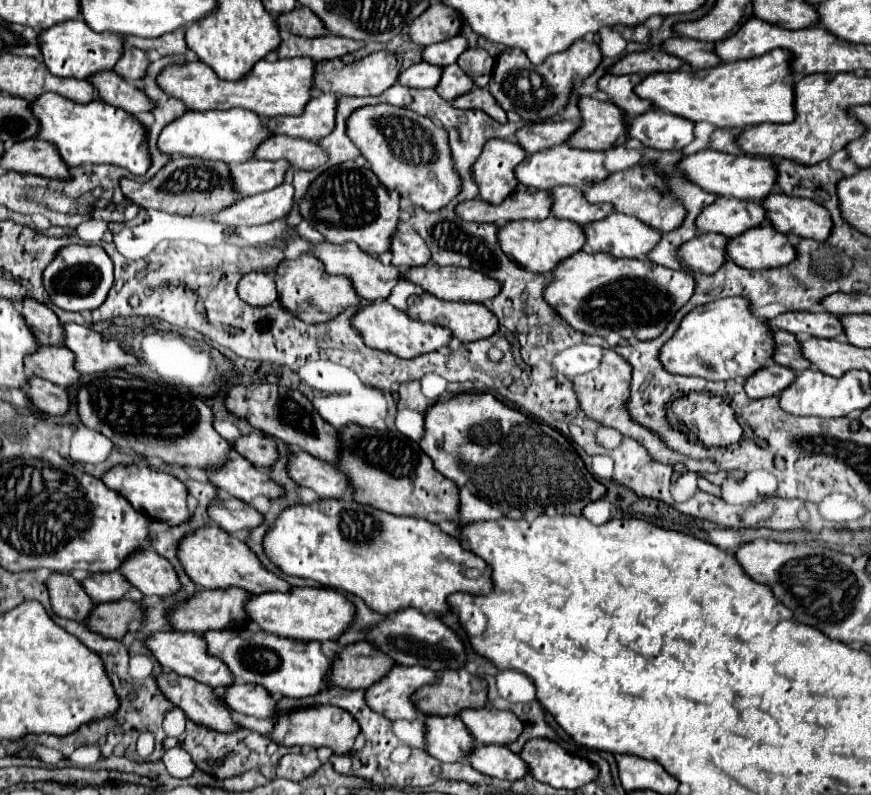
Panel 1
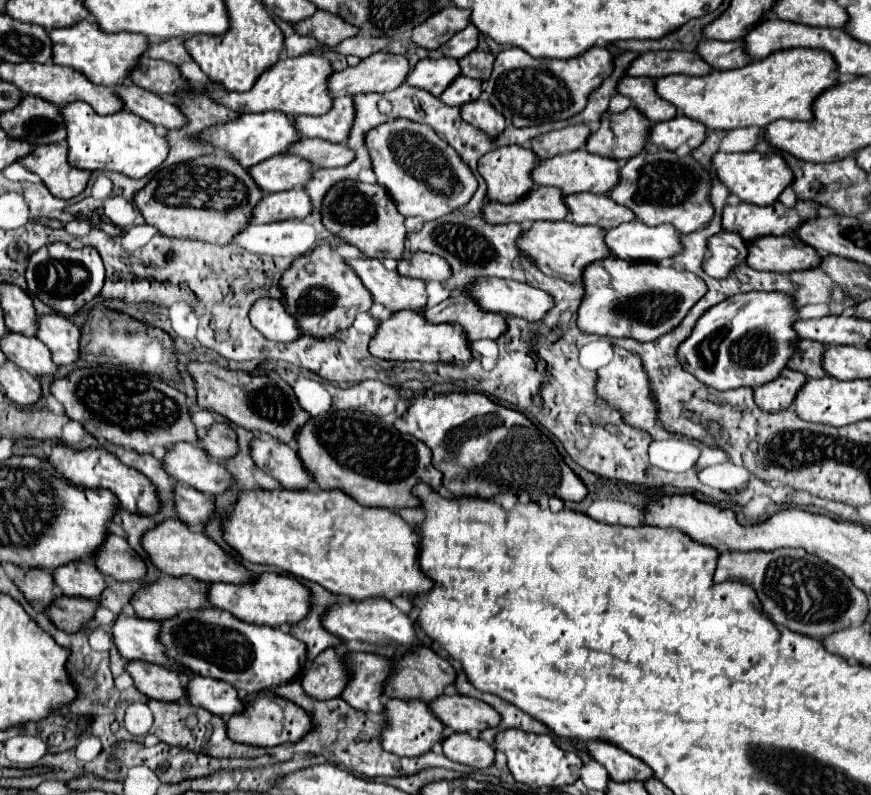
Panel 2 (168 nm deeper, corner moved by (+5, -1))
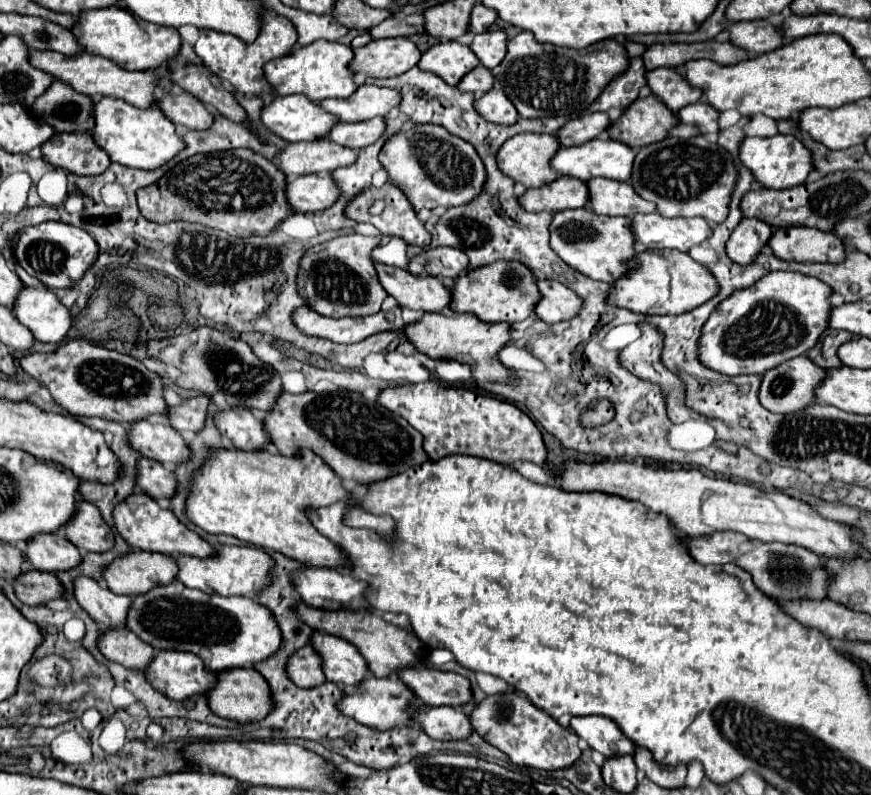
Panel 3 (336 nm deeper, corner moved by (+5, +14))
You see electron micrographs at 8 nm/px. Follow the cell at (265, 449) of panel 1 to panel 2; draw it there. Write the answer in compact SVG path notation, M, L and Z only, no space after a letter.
M213 422L207 428L205 436L199 438L199 442L205 448L207 456L211 456L213 460L223 462L223 464L237 452L235 432L227 424L221 424L221 422Z

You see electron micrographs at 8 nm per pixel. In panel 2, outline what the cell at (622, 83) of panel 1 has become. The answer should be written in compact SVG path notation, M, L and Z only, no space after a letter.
M623 78L619 82L619 92L629 96L637 110L641 110L653 124L663 122L663 120L671 120L677 116L677 108L673 104L669 104L667 100L663 100L657 92L655 92L655 80L653 78Z

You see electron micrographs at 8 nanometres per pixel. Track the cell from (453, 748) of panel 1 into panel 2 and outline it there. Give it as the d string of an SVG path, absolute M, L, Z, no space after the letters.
M387 700L385 702L385 728L381 730L381 746L387 752L393 752L397 756L421 756L443 742L443 724L439 718L429 710L423 700Z

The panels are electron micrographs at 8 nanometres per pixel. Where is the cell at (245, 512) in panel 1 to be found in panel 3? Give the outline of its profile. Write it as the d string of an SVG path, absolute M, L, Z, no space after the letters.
M143 457L139 461L137 485L143 491L147 491L147 495L151 495L161 505L169 503L175 497L175 493L177 493L175 471L171 467L165 467L163 463L147 459L147 457Z

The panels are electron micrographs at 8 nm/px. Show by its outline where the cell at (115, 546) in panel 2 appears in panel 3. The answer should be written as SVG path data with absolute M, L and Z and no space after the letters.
M87 501L79 505L79 517L75 517L71 525L67 525L65 533L67 539L89 553L105 553L115 545L113 527L109 527L99 509Z

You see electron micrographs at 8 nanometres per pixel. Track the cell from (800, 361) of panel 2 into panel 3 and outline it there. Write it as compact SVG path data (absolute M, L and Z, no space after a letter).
M837 329L827 331L825 337L823 337L813 349L807 351L807 357L809 357L815 365L819 365L819 367L823 367L823 369L841 367L841 361L835 359L835 349L837 349L843 341L849 341L849 339L853 339L853 333L837 331Z

